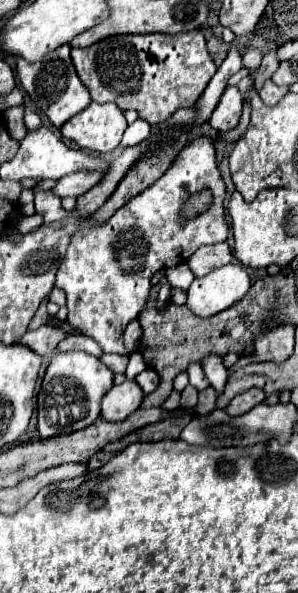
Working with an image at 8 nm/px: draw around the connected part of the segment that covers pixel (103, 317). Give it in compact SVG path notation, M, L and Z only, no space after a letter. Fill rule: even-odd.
M200 135L178 153L158 181L132 197L106 223L96 225L92 215L82 217L56 273L56 287L66 293L68 323L78 333L92 337L104 353L124 355L122 331L144 309L152 287L152 275L186 263L188 257L204 245L226 241L224 193L226 189L216 167L214 143L210 137ZM202 189L210 189L212 193L210 207L192 219L184 219L184 203Z

